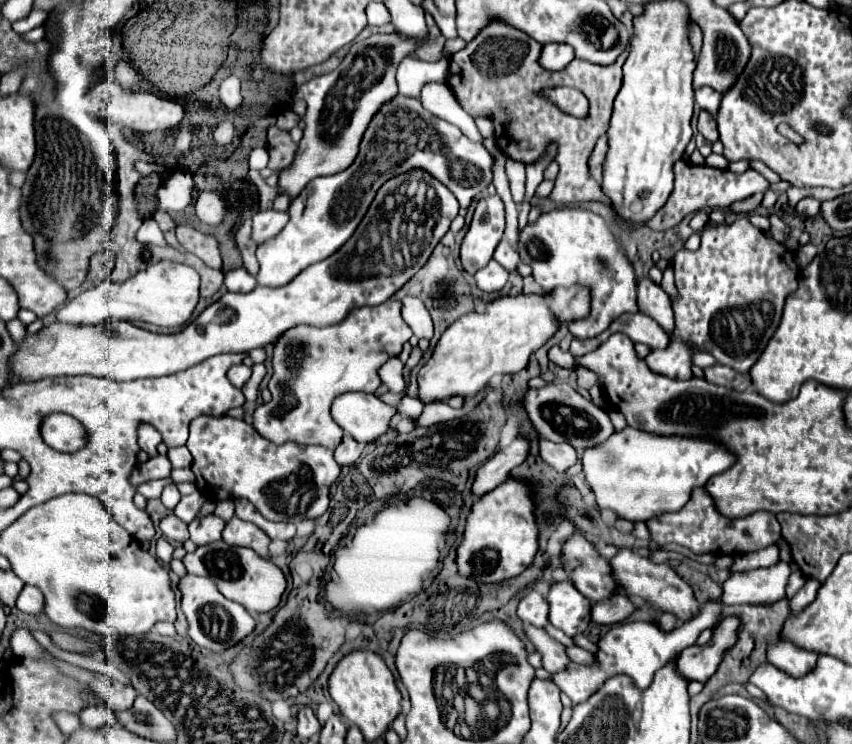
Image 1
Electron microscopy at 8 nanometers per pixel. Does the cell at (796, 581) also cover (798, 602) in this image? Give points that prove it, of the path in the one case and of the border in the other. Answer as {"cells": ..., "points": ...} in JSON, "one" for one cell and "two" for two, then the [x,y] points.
{"cells":"two","points":[[790,598],[792,598],[805,585],[806,577]]}

